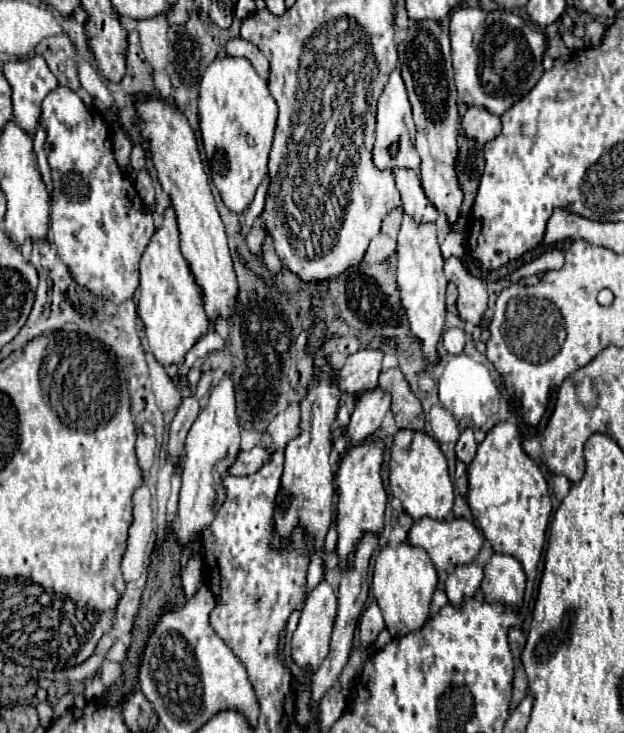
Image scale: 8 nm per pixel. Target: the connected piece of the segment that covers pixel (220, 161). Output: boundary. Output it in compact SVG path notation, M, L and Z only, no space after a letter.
M216 58L198 86L198 120L212 182L222 202L234 214L242 214L254 200L254 192L266 176L278 106L268 92L268 82L256 74L246 58Z

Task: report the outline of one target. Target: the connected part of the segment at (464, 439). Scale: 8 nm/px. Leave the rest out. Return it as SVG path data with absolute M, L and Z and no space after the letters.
M466 428L462 434L460 434L460 440L456 444L456 456L458 460L462 460L464 464L470 464L476 456L476 440L474 440L474 434L472 434L472 428Z

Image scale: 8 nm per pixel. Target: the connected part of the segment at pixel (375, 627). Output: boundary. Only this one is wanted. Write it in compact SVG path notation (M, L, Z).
M372 602L372 604L364 610L364 614L362 614L362 618L360 618L360 626L358 626L362 644L364 644L364 646L370 646L370 644L376 640L376 636L380 634L382 628L384 628L382 612L380 612L378 604Z

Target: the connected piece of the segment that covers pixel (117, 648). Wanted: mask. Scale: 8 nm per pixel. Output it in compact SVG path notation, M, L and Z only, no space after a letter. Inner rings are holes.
M118 640L112 648L110 648L110 652L108 652L108 660L116 660L116 662L122 662L124 658L126 658L126 652L128 652L128 646L122 642L122 640Z

